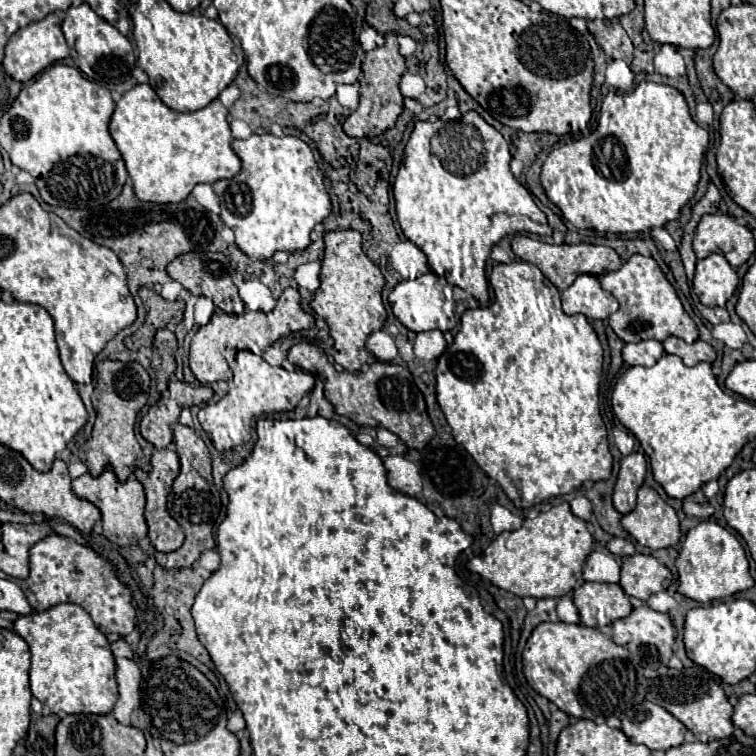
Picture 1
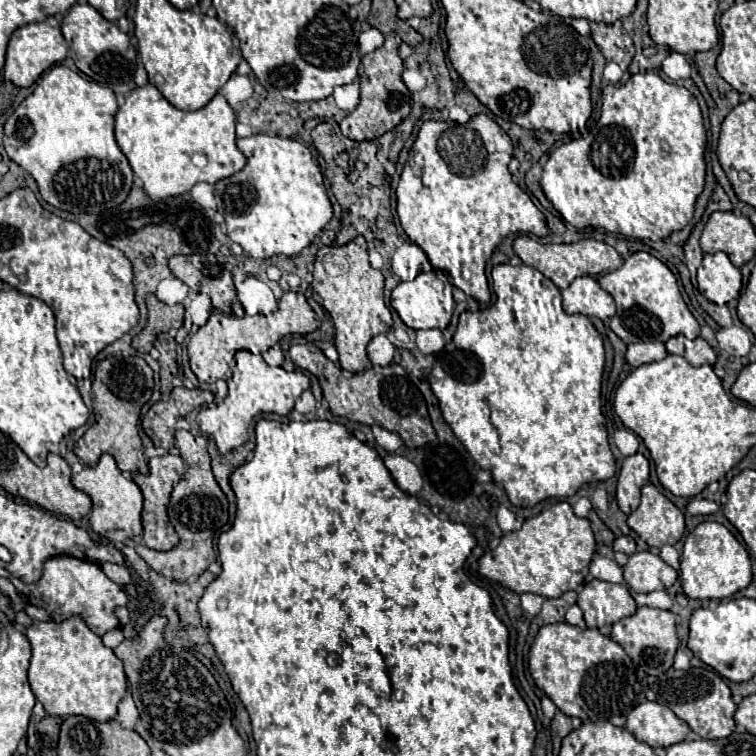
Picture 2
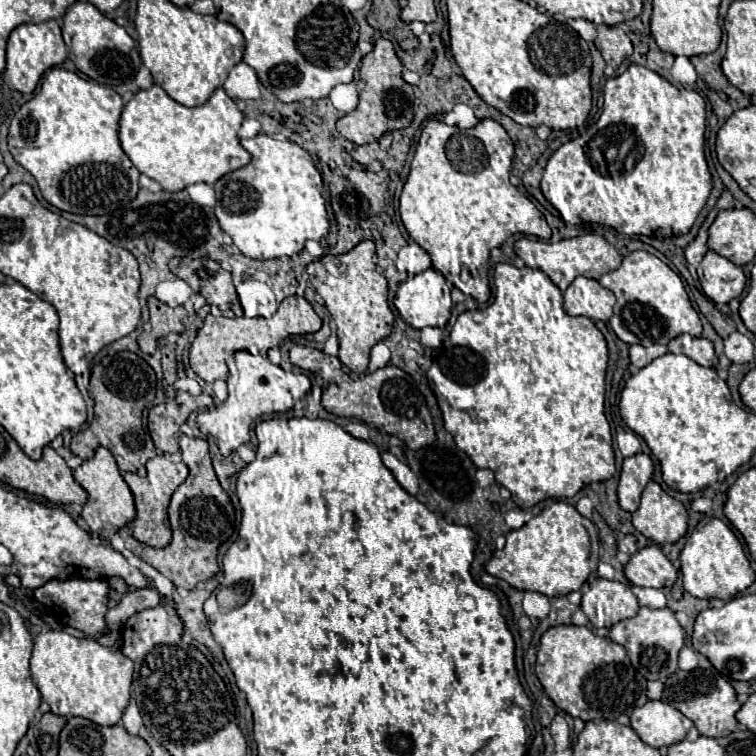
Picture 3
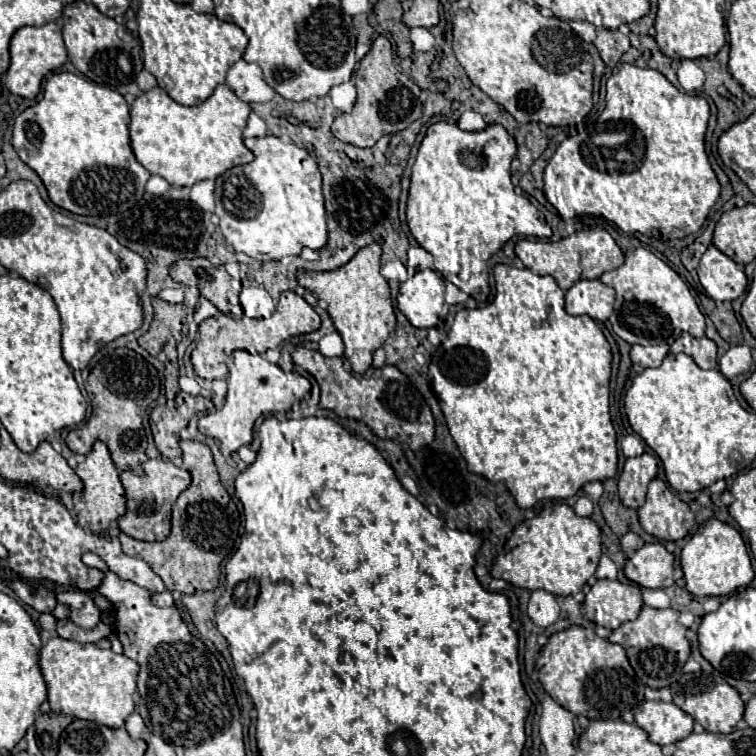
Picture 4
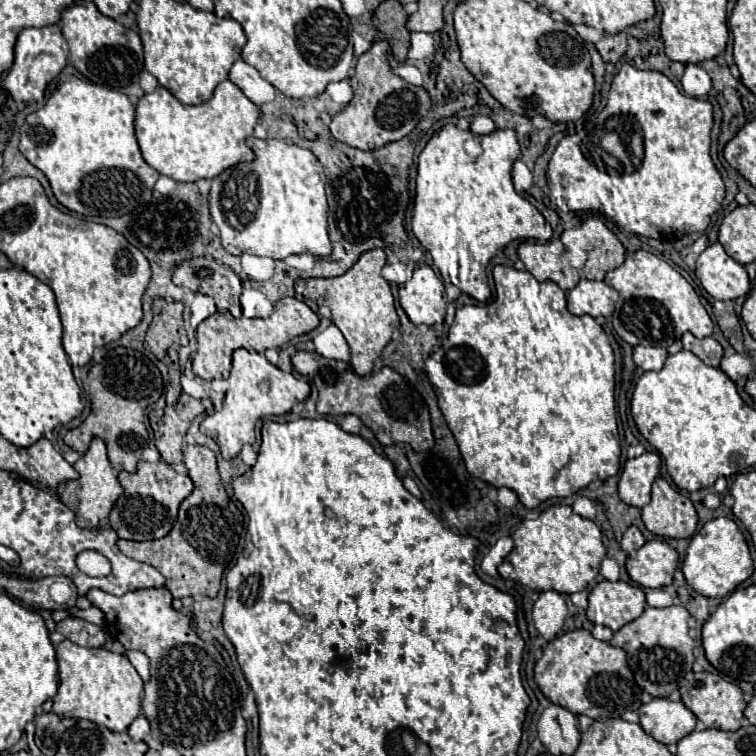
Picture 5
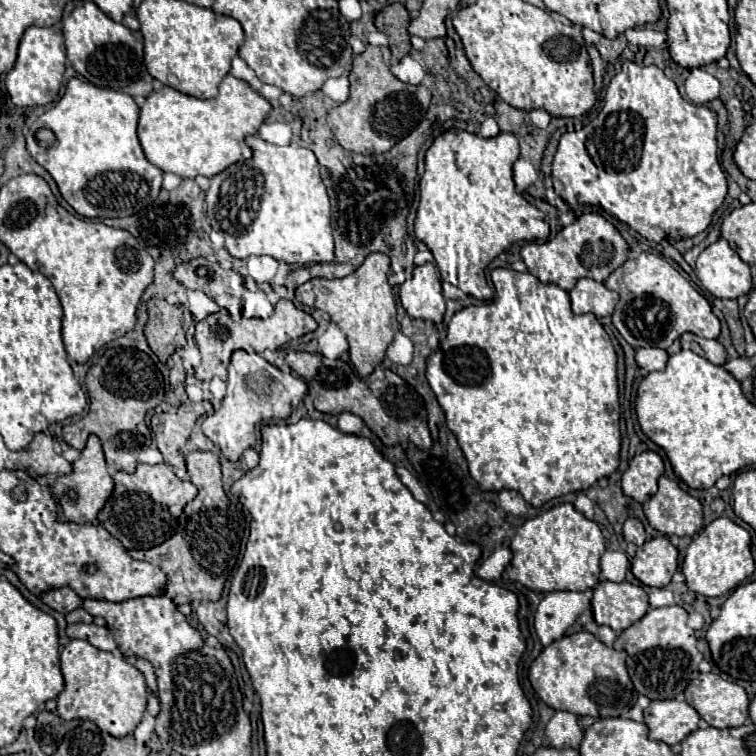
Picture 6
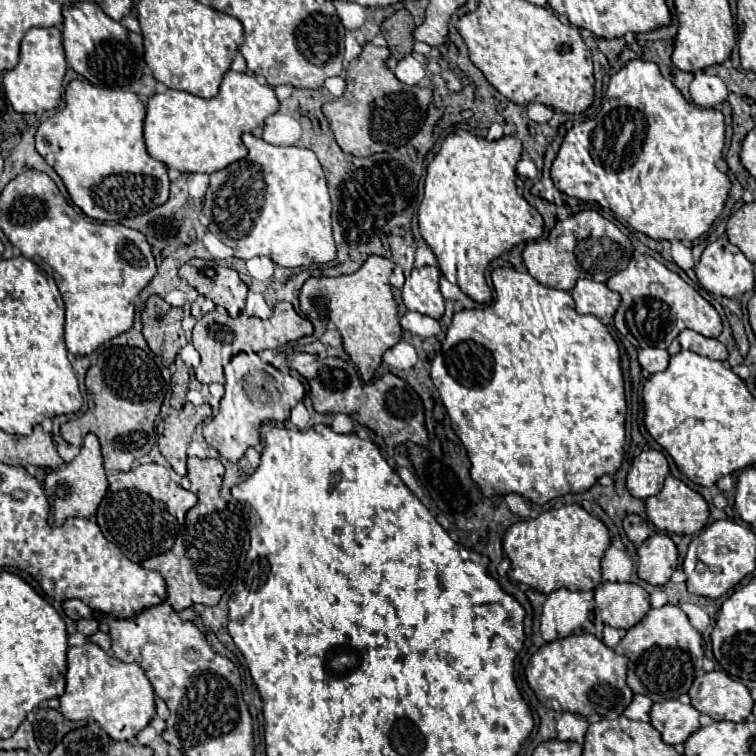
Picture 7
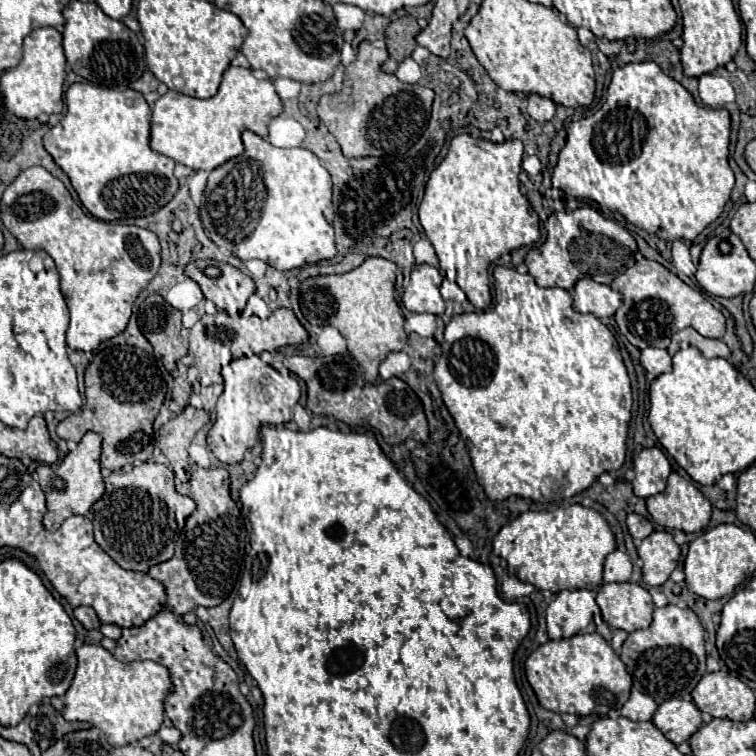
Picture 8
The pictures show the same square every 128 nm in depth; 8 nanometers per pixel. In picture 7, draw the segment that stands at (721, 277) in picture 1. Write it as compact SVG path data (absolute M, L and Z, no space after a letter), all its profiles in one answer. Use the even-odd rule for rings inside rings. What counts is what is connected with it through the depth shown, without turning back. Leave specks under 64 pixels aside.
M714 240L702 252L696 266L700 286L716 296L734 298L754 288L752 262L728 240Z

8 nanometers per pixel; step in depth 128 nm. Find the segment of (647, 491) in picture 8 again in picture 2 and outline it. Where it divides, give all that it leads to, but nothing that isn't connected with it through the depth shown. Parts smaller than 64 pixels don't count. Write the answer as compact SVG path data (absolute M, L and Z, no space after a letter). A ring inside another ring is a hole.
M632 454L622 460L622 468L618 474L618 490L616 502L624 514L630 514L640 504L640 490L648 482L650 462L642 454Z

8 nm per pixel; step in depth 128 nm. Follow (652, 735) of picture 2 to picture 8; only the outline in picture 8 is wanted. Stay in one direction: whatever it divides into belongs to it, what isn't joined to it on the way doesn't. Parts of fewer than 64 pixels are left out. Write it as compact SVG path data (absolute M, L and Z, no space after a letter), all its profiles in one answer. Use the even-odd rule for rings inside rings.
M672 698L658 706L654 724L670 742L680 744L686 742L702 726L702 716L694 702Z

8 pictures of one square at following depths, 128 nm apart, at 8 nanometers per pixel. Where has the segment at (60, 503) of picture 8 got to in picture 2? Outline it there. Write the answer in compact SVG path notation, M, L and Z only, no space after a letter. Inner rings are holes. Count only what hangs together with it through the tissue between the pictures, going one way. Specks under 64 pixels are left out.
M102 454L96 466L86 466L82 472L74 474L72 484L90 496L92 512L88 520L92 530L98 532L102 538L116 544L116 542L128 540L130 536L138 536L142 532L142 516L140 516L142 492L132 478L126 478L118 470L116 460L110 454Z

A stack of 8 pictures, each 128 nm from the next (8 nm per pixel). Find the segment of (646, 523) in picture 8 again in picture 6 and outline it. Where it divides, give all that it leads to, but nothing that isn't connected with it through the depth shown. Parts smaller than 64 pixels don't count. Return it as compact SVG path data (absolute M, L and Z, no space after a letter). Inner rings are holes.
M628 518L624 522L624 540L626 542L634 542L636 546L644 544L646 532L644 532L644 524L638 518Z

